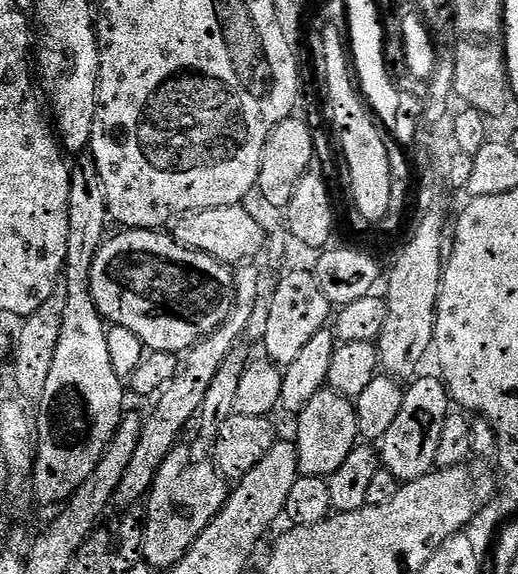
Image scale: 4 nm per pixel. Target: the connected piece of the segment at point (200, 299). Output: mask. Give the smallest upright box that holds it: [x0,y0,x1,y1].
[90,229,235,355]

